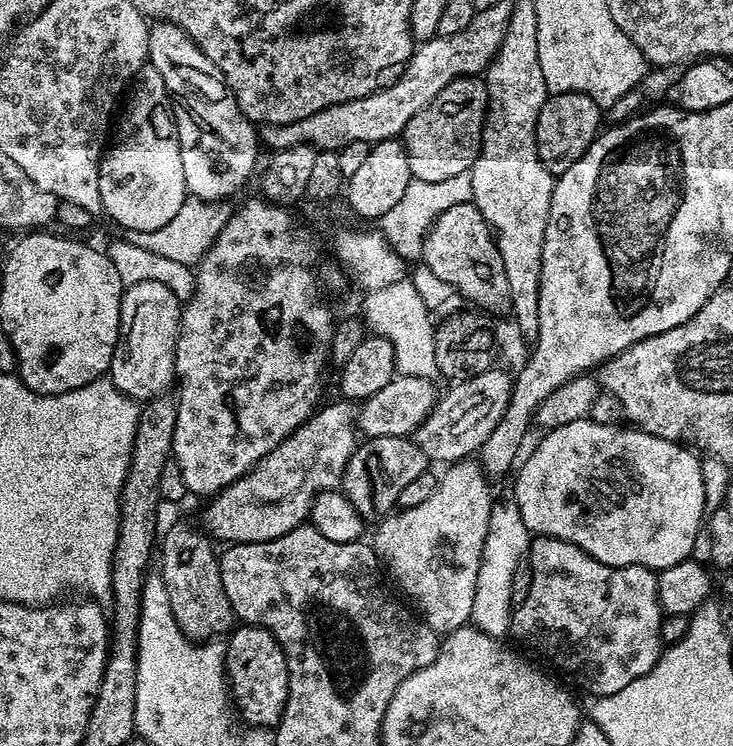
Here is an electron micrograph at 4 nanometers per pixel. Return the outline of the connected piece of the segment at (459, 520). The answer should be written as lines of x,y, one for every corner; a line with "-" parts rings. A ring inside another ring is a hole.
467,458
453,463
445,472
448,473
439,477
434,494
430,494
426,502
418,506
400,508
379,521
375,525
376,540
374,539
376,555
386,565
390,576
392,571
393,578
400,583
399,591
404,591
409,596
409,601
417,600
420,603
419,615
437,634
453,632
465,627
470,621
483,543
486,542
494,503
494,495
492,496
491,490
488,489
489,477
485,476
479,463

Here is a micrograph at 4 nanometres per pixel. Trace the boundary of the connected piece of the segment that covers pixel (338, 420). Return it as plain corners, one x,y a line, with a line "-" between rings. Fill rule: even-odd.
340,398
337,401
337,404
325,403
317,407
301,428
294,430
282,443
274,446
274,450
270,450
268,456
263,456
245,476
238,478
207,501
208,509
204,512
202,528
213,541
225,540
223,543
231,546
282,538
282,534
290,534
290,530
300,527
311,517
312,503
319,492
330,492
341,487
346,466
358,446
358,408
351,400

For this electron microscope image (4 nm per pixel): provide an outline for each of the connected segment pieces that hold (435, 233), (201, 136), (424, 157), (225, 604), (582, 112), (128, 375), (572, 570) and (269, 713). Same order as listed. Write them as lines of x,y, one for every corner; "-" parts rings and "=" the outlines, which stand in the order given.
475,204
451,206
438,217
425,235
421,254
422,263
430,266
442,282
449,284
453,293
460,295
461,292
472,303
469,305
489,313
509,311
510,286
506,283
506,266
502,266
502,254
494,233
=
163,22
153,23
151,27
149,27
148,60
154,66
154,70
158,70
158,74
162,74
162,82
166,82
166,90
172,101
172,115
176,117
178,142
182,150
182,170
186,174
186,186
188,187
189,193
197,200
211,200
213,202
220,202
228,198
224,196
234,195
235,192
251,178
252,172
255,173
257,171
256,158
258,149
256,149
256,140
258,144
258,132
252,121
246,119
246,117
240,113
238,102
232,96
232,93
228,91
228,84
224,81
224,77
221,76
218,66
214,66
214,62
210,62
210,58
206,58
206,54
202,54
202,50
183,32
183,30
173,24
165,24
=
460,76
452,80
406,122
402,143
413,179
441,182
471,169
480,153
484,119
488,113
488,85
480,76
=
172,524
165,532
163,529
162,539
158,544
158,572
164,577
164,592
170,594
170,610
174,610
173,620
178,622
179,628
190,640
212,642
220,638
220,635
223,637
233,631
234,617
230,598
226,598
226,590
222,586
220,556
212,549
213,541
197,525
196,528
192,524
=
570,92
549,95
538,114
536,145
542,166
546,166
546,170
552,173
553,177
561,176
563,172
570,170
570,166
574,166
574,162
578,162
578,158
586,154
586,150
601,131
600,115
602,109
586,94
=
146,281
138,282
137,285
130,285
125,287
124,297
120,303
120,335
122,337
122,352
125,352
128,356
123,354
117,354
112,358
112,367
110,369
110,379
118,386
118,390
122,390
122,394
126,394
131,400
137,402
147,402
152,400
155,396
163,396
169,391
168,387
173,387
174,373
176,371
176,339
180,333
180,313
182,311
182,303
178,297
174,296
174,293
168,286
162,285
160,282
=
537,535
531,541
526,562
532,568
530,590
526,602
513,611
511,635
532,652
545,656
556,668
561,668
580,688
585,688
592,698
618,694
630,686
634,678
646,674
658,662
662,651
660,644
660,599
657,573
637,564
611,568
586,554
578,546
553,536
=
258,624
237,627
226,640
224,671
235,711
245,725
271,729
279,724
288,697
288,663
272,632

